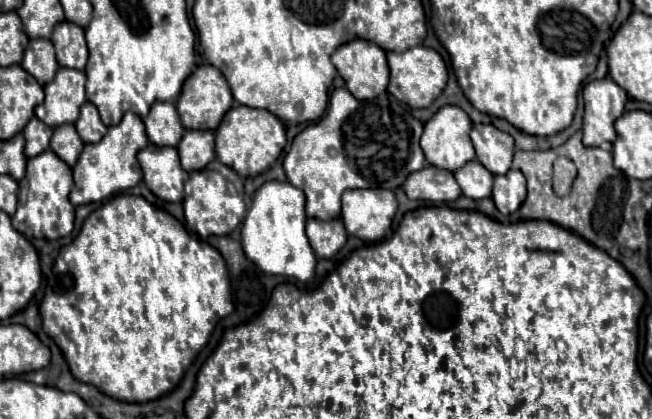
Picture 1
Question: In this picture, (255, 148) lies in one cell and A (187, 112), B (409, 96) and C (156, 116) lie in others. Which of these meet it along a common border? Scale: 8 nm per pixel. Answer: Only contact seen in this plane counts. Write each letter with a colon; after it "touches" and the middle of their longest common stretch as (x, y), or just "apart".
A: touches (222, 118)
B: apart
C: apart

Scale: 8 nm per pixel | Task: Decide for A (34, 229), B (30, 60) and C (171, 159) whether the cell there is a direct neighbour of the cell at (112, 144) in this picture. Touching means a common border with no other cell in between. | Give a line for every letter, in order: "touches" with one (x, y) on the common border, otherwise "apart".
A: touches (71, 189)
B: apart
C: touches (139, 161)

